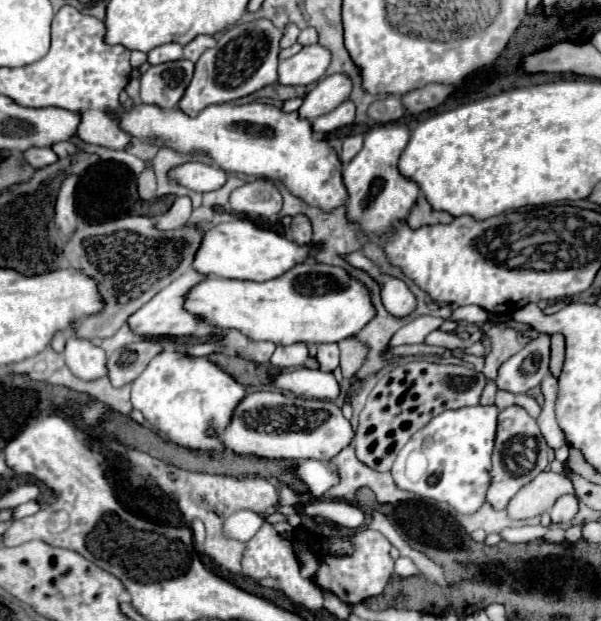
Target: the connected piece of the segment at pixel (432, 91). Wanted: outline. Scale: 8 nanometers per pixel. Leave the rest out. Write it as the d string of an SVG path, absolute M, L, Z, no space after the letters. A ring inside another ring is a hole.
M427 84L425 88L419 88L401 96L401 100L405 110L409 110L411 114L421 114L425 110L433 110L441 106L453 90L455 86L449 86L449 84Z

